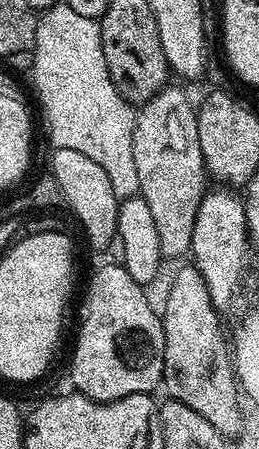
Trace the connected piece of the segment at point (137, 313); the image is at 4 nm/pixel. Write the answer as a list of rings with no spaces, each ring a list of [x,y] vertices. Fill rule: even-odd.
[[[120,264],[108,265],[99,267],[89,278],[89,287],[85,290],[85,307],[81,310],[81,327],[77,330],[77,343],[73,346],[73,363],[69,366],[69,374],[73,377],[72,389],[96,402],[114,402],[136,394],[152,395],[153,389],[156,386],[158,389],[162,385],[165,376],[165,329],[160,317],[151,312],[150,305],[147,304],[144,295],[144,288],[135,280],[131,280],[131,272],[127,272]]]

